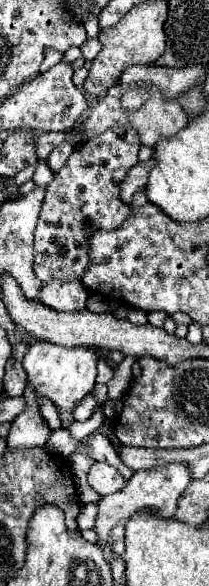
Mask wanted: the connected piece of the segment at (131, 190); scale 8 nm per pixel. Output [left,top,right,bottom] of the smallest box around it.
[119,158,155,204]

